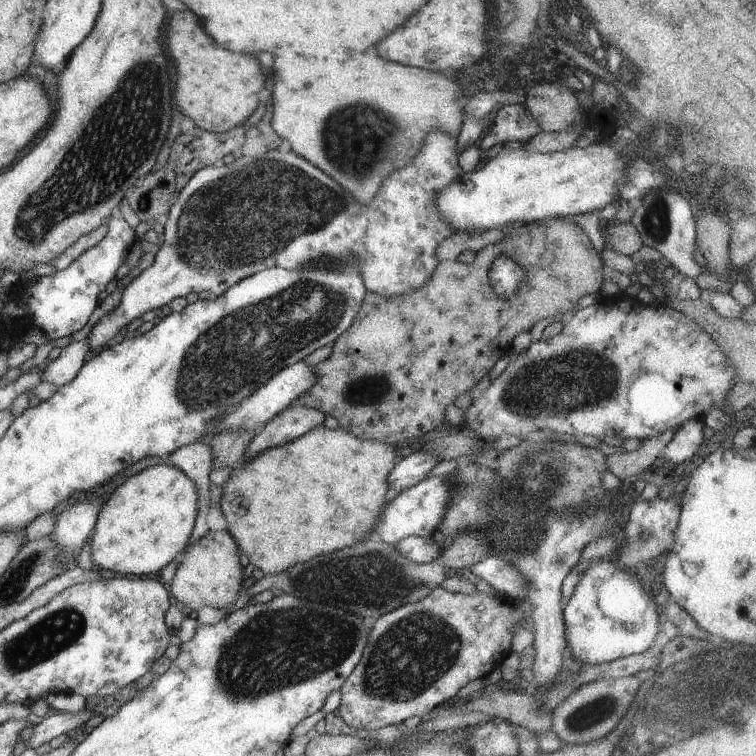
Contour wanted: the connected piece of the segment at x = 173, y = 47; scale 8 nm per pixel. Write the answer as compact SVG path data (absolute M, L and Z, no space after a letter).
M176 12L168 28L170 56L176 66L176 102L182 116L194 120L196 127L215 133L226 132L254 112L256 94L264 86L264 76L258 62L244 54L222 50L198 24L198 18L188 12Z

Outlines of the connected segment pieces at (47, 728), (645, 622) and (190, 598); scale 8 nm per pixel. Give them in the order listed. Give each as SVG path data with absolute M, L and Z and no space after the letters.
M84 708L82 712L53 712L47 716L37 720L32 726L32 736L30 740L25 742L26 748L35 749L45 742L50 742L60 734L72 734L75 728L83 726L96 716L96 712L91 712L88 708Z
M601 559L582 574L570 601L563 610L567 645L571 648L572 658L582 662L583 665L604 664L650 649L656 634L661 631L662 619L659 617L654 595L646 592L638 578L626 570L620 570L611 559Z
M227 530L208 531L184 552L178 562L175 577L170 584L169 594L178 604L186 605L190 610L200 610L204 606L228 608L238 600L240 591L252 581L245 575L240 563L241 550L234 536Z

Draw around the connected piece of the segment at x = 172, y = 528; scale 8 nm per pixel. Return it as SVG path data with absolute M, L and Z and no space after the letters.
M172 464L150 466L141 469L137 474L130 474L125 481L110 494L107 502L104 502L104 504L102 504L102 508L100 508L97 522L93 533L91 534L92 540L90 540L90 550L92 550L91 560L94 562L94 567L99 567L100 569L104 568L104 570L110 570L110 572L116 572L116 574L122 574L122 576L146 576L152 573L159 574L161 569L163 569L169 562L172 562L172 560L174 560L177 555L179 556L186 546L188 546L190 535L194 529L194 522L196 521L196 516L199 512L197 504L198 488L194 486L194 480L190 480L184 472L180 472L180 470Z

